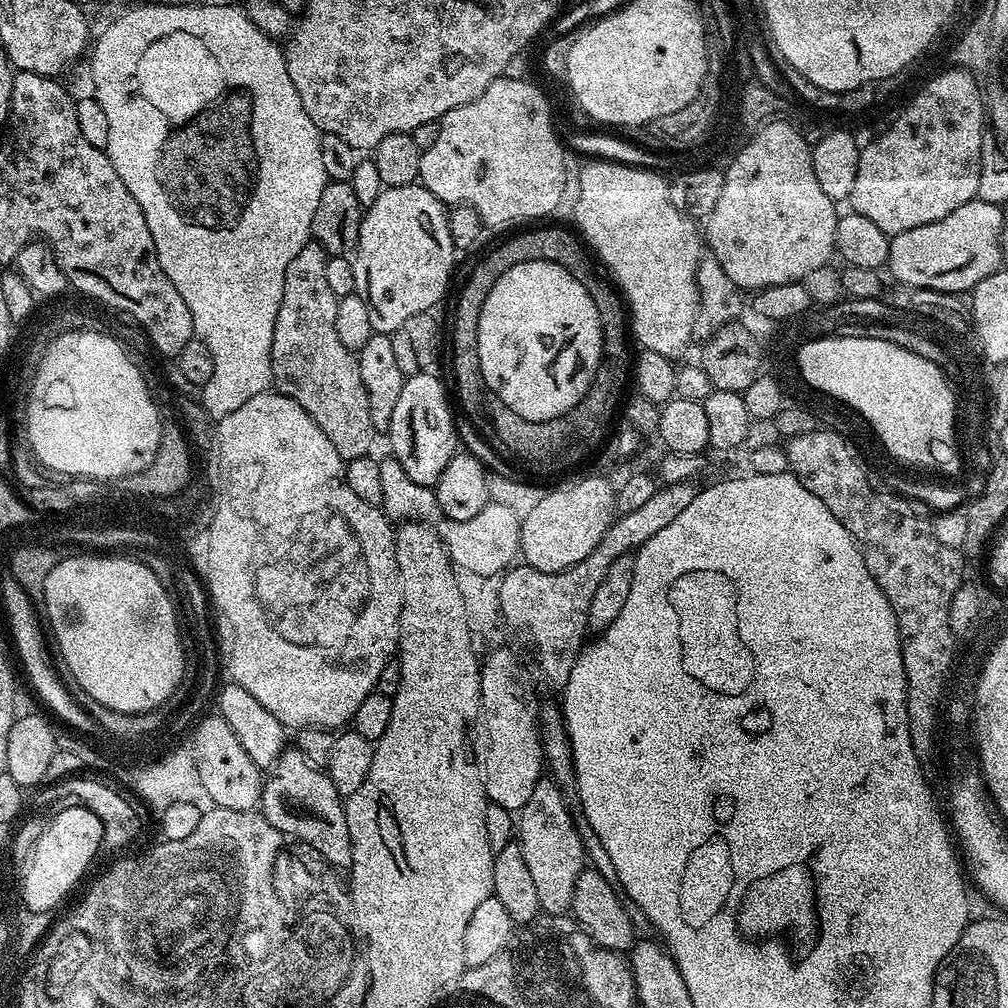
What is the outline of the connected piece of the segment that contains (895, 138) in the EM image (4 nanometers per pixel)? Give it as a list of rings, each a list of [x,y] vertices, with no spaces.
[[[949,67],[949,72],[940,72],[933,80],[928,80],[916,92],[916,97],[905,106],[904,109],[893,119],[888,129],[881,131],[867,145],[860,149],[858,158],[858,174],[854,174],[854,190],[850,190],[847,203],[851,211],[862,214],[862,218],[870,218],[878,230],[882,230],[889,238],[902,234],[906,230],[914,230],[916,226],[926,226],[930,222],[938,222],[946,218],[946,214],[954,214],[958,206],[966,206],[966,202],[977,199],[978,180],[980,167],[982,166],[983,142],[986,131],[986,100],[982,95],[981,85],[977,77],[959,67]]]

